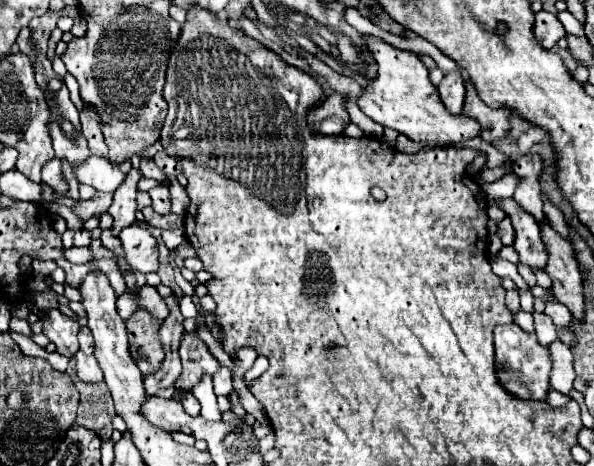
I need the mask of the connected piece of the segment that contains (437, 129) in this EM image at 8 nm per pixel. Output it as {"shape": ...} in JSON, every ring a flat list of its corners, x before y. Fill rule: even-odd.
{"shape":[[363,36,367,42,367,50,371,52,373,60,377,62,377,76,367,80,363,86,361,96,357,98,357,106,377,124,397,130,399,134,405,134,417,142,423,142,427,146,435,144,453,144,461,142,465,138,479,136,479,124,473,118,467,118,463,114,453,116,443,106,439,92,429,82,429,72,425,64,419,60,417,54,399,50,387,42,383,42,377,36]]}

